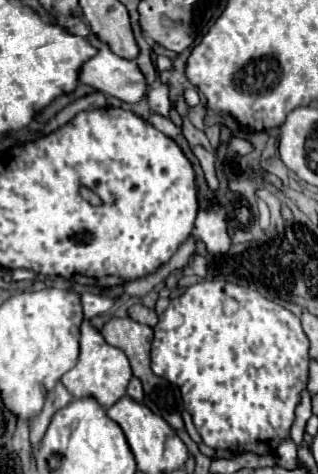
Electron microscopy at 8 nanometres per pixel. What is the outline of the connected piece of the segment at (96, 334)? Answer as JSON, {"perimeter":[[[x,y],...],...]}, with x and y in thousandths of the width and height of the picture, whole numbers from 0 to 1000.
{"perimeter":[[[267,675],[255,684],[255,747],[248,747],[248,764],[236,776],[223,776],[211,789],[198,789],[192,806],[204,810],[204,819],[236,835],[236,840],[280,840],[292,835],[324,861],[355,857],[374,840],[387,840],[399,831],[399,810],[412,802],[412,772],[406,759],[393,751],[387,738],[343,730],[318,700],[292,692],[292,684],[280,675]]]}

